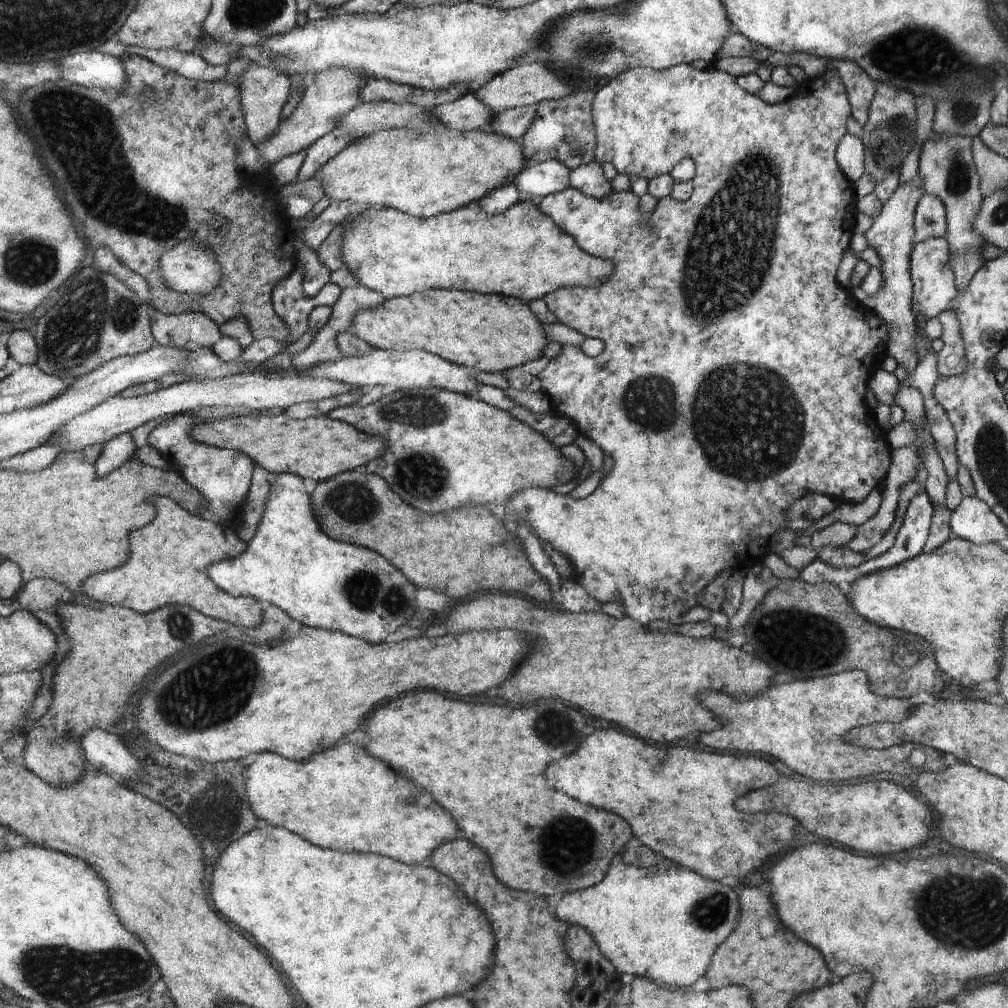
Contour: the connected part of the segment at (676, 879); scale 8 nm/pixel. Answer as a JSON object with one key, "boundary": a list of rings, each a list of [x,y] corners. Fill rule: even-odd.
{"boundary":[[[618,860],[616,864],[611,863],[608,873],[604,874],[603,881],[590,888],[566,893],[556,906],[556,918],[569,925],[584,927],[584,930],[587,930],[588,934],[592,935],[592,940],[596,942],[596,946],[599,946],[600,950],[604,950],[604,954],[608,954],[608,958],[612,958],[612,962],[616,962],[616,966],[620,966],[622,974],[630,972],[634,976],[644,976],[644,978],[650,978],[650,980],[662,980],[668,986],[692,986],[696,980],[704,978],[704,974],[706,974],[706,970],[710,966],[712,954],[732,934],[732,930],[738,926],[740,914],[738,914],[738,896],[736,896],[736,892],[732,888],[728,888],[728,886],[724,886],[720,882],[714,882],[714,880],[706,880],[700,874],[696,874],[696,872],[692,872],[692,870],[680,866],[680,864],[672,862],[672,860],[662,860],[660,862],[660,872],[654,867],[636,868]]]}

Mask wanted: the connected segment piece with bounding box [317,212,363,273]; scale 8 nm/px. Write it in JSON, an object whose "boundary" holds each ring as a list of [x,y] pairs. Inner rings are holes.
{"boundary":[[[352,212],[343,224],[337,225],[324,243],[319,247],[317,251],[318,259],[321,264],[324,264],[328,270],[333,273],[334,271],[345,267],[345,262],[342,257],[342,244],[344,243],[344,236],[347,232],[347,227],[352,225],[352,222],[358,220],[363,216],[360,212]]]}

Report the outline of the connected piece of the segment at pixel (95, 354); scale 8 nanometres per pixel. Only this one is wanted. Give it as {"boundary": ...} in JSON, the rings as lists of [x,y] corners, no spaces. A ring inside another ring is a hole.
{"boundary":[[[95,264],[72,278],[70,290],[78,292],[66,292],[62,304],[50,312],[56,318],[42,318],[38,322],[35,336],[39,347],[37,366],[46,374],[76,381],[116,358],[136,357],[152,351],[157,345],[149,305],[115,275],[104,273]]]}

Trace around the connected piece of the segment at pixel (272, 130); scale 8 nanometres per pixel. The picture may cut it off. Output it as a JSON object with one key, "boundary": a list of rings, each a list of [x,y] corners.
{"boundary":[[[256,64],[241,75],[241,103],[245,112],[245,126],[247,137],[254,147],[260,147],[279,134],[281,113],[286,103],[287,86],[282,82],[275,69],[268,69]]]}

